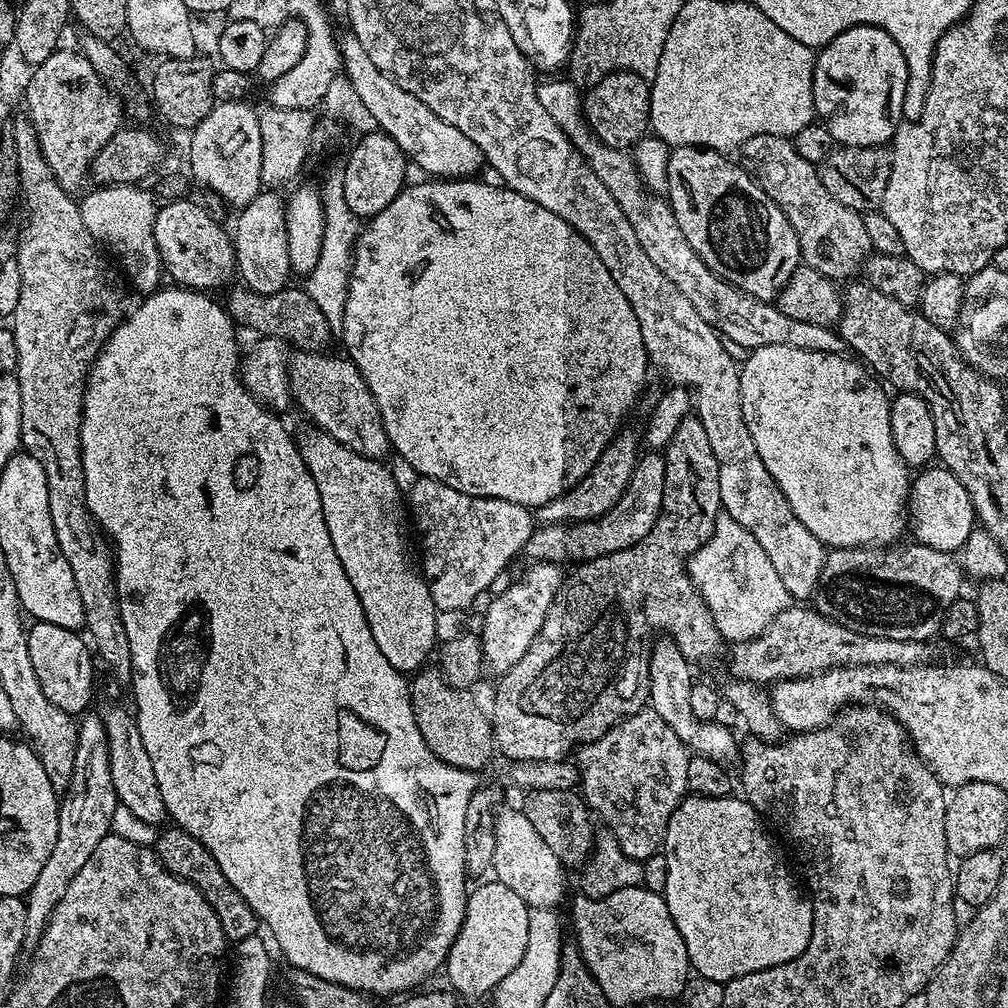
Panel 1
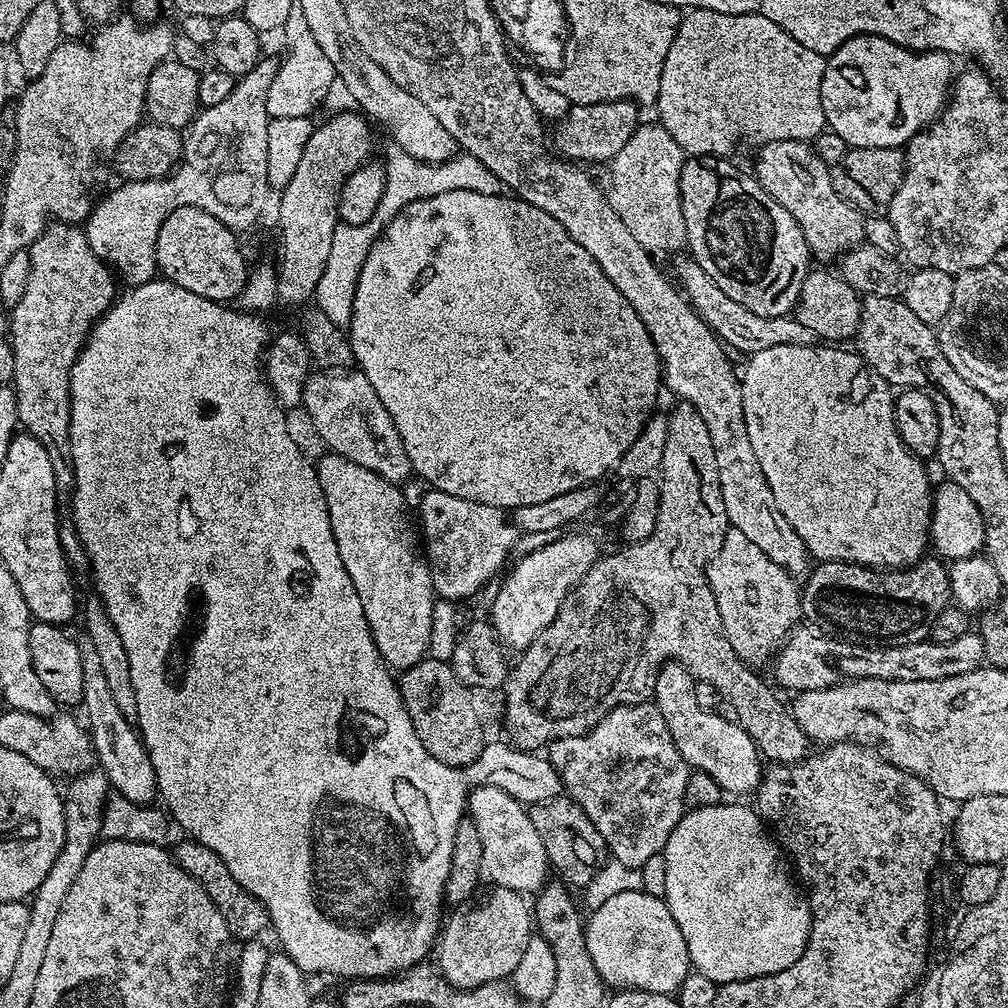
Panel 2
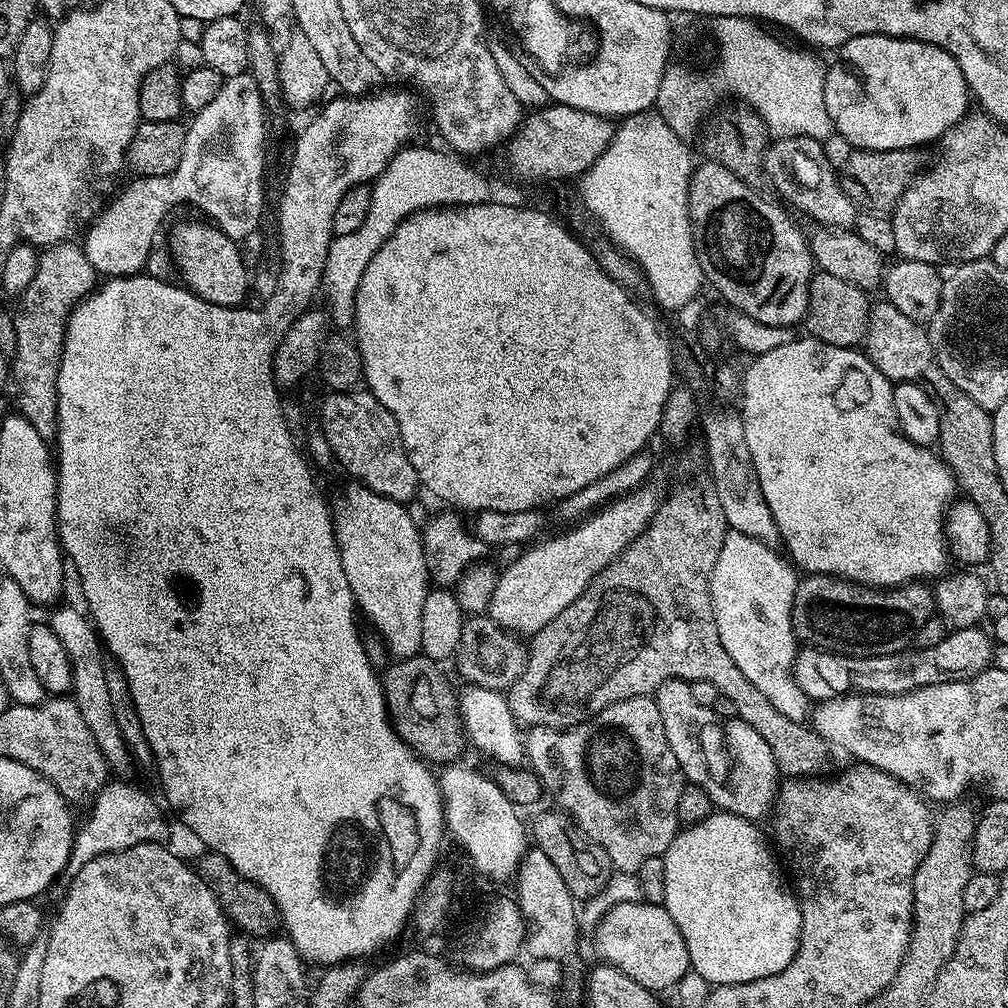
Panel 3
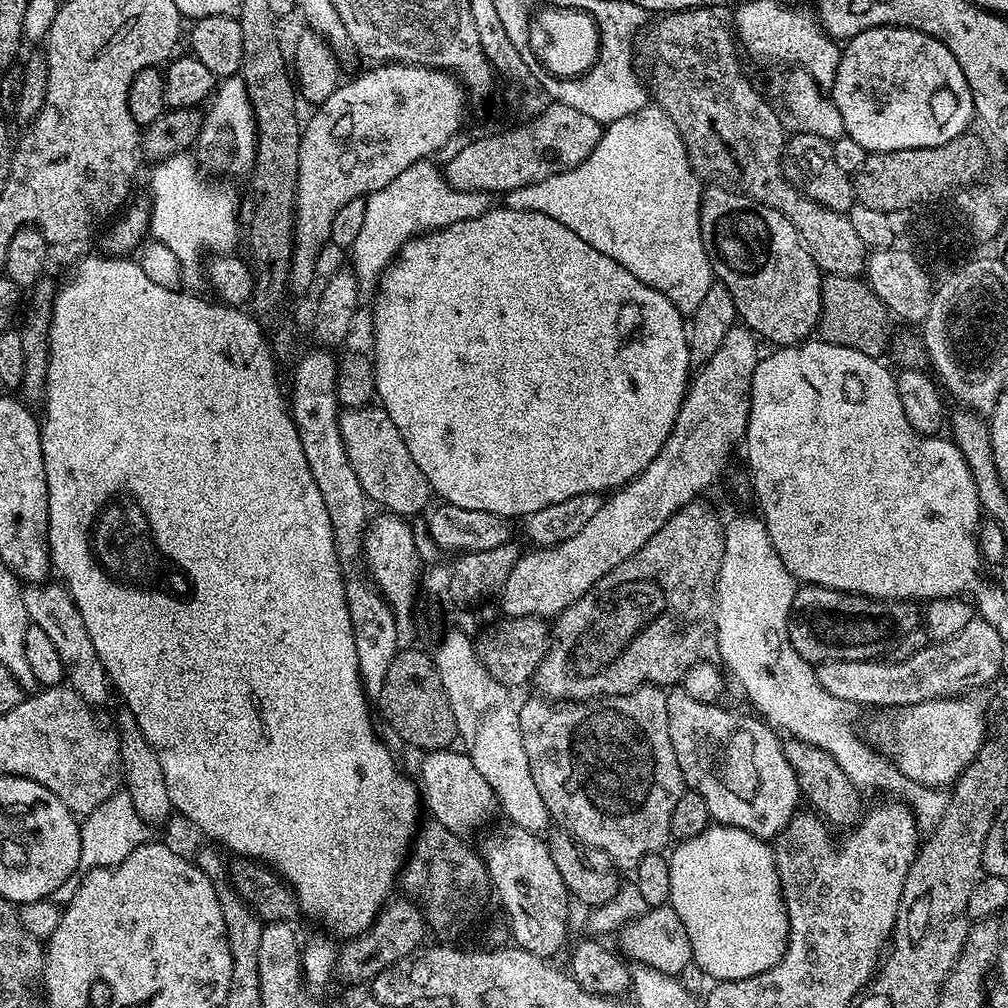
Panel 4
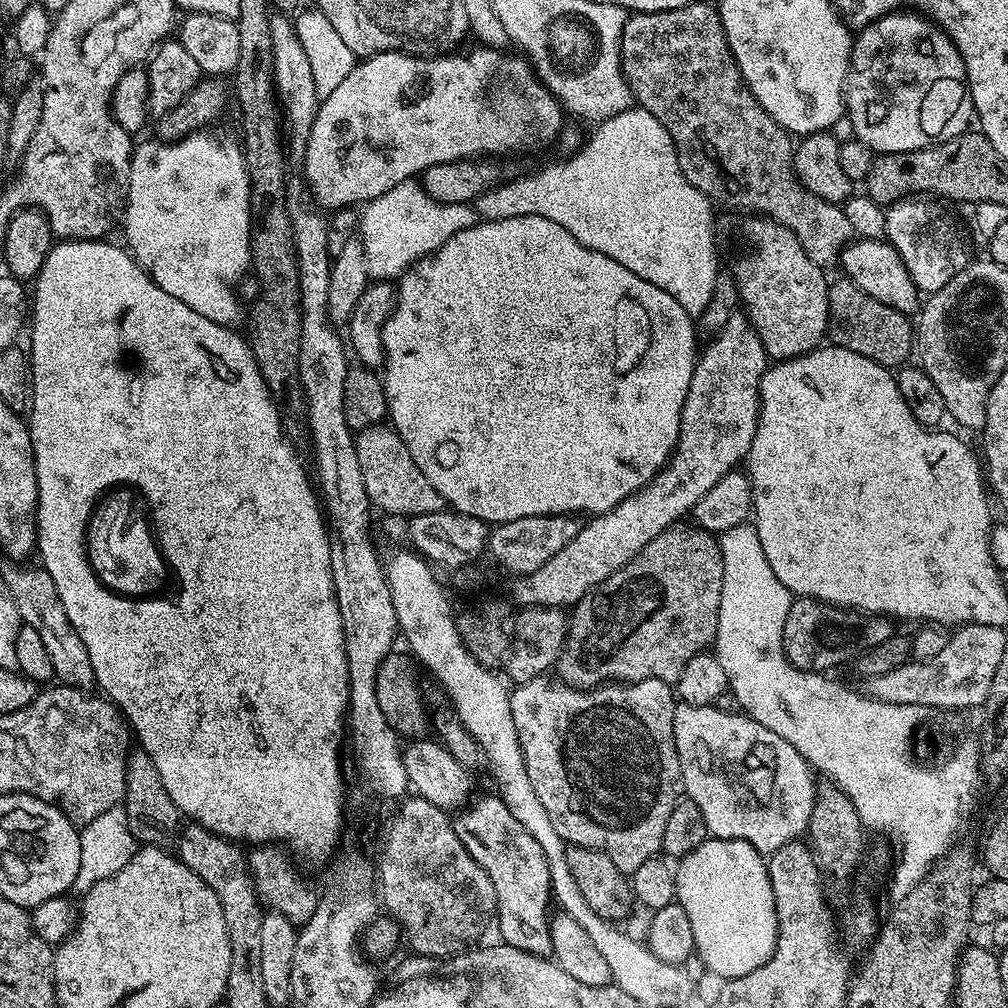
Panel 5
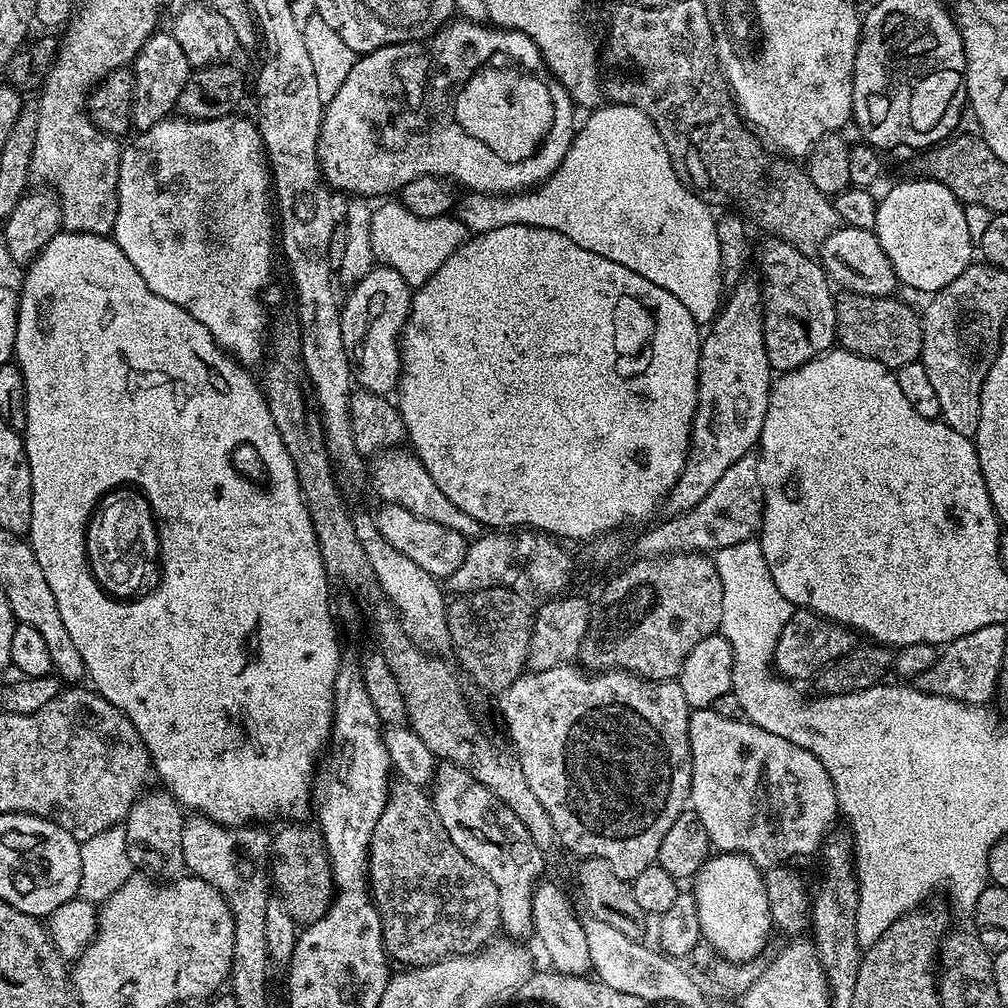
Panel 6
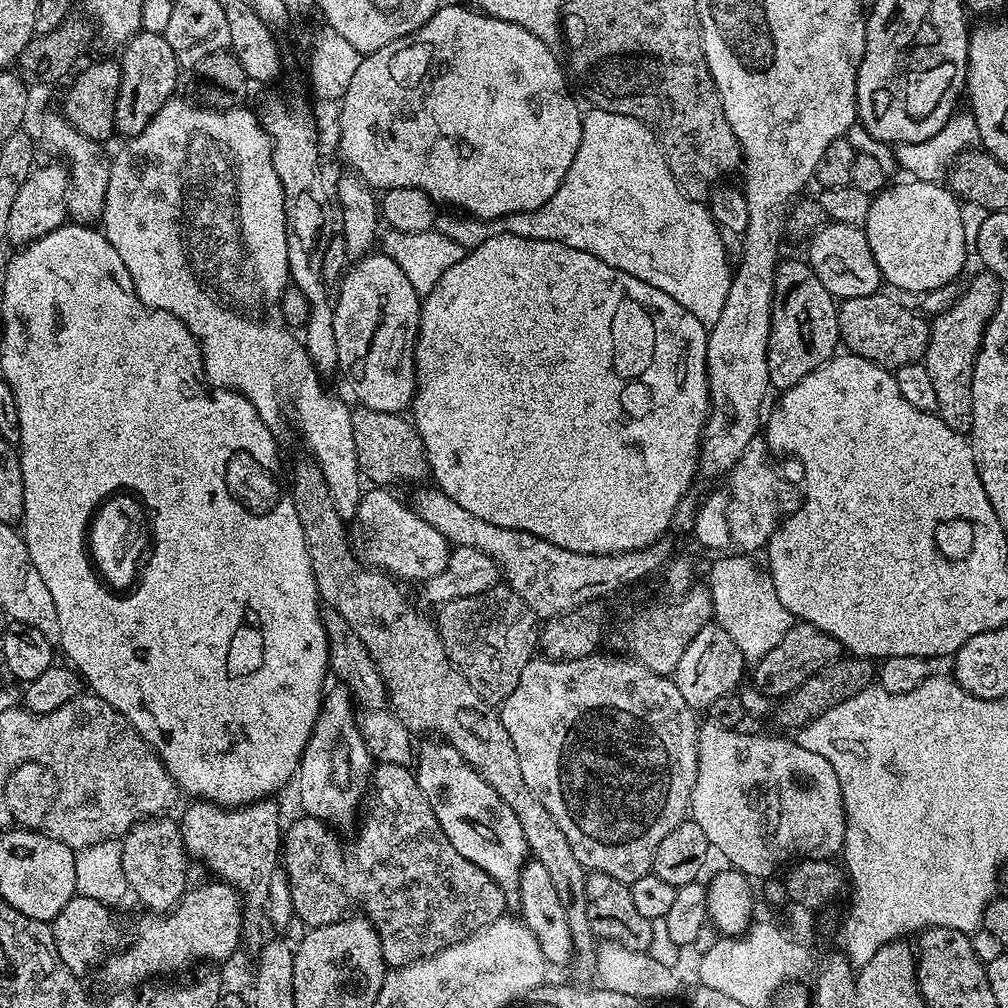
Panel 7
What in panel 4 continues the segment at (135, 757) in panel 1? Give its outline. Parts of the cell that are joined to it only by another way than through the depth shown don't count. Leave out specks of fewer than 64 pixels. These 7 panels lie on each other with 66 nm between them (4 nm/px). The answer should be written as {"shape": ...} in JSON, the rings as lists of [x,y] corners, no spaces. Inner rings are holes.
{"shape":[[[45,582],[23,589],[24,605],[29,621],[38,626],[50,638],[54,650],[58,650],[58,658],[62,660],[64,678],[67,687],[77,692],[90,706],[104,704],[110,696],[110,681],[102,662],[98,658],[98,650],[94,650],[94,642],[90,642],[90,634],[86,634],[86,624],[82,622],[82,614],[72,600],[72,595],[63,583]]]}

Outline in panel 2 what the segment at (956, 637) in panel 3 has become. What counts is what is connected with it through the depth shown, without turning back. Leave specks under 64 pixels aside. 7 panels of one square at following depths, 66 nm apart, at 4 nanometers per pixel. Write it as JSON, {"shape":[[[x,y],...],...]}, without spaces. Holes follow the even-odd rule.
{"shape":[[[800,626],[787,637],[786,643],[775,653],[775,660],[775,683],[781,689],[789,688],[792,694],[799,694],[832,688],[846,680],[878,678],[894,682],[918,682],[954,678],[954,674],[970,674],[985,663],[986,643],[984,644],[982,637],[975,636],[975,631],[969,630],[962,637],[954,642],[946,642],[945,645],[927,639],[921,644],[877,648],[830,636],[811,626]]]}

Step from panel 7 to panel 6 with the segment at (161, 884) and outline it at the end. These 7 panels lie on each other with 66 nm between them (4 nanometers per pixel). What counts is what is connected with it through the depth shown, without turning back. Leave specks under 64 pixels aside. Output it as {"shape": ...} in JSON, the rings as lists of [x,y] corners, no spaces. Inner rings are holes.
{"shape":[[[167,790],[145,791],[128,812],[122,827],[126,830],[126,852],[130,854],[133,869],[151,874],[164,882],[171,882],[183,875],[186,869],[182,858],[182,826],[185,809]]]}

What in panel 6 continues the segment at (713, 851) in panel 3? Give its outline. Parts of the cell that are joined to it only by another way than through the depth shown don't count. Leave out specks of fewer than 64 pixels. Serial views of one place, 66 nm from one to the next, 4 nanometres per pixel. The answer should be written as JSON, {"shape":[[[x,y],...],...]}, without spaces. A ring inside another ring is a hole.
{"shape":[[[717,851],[708,857],[705,863],[696,872],[696,885],[690,888],[691,895],[696,897],[698,906],[698,922],[700,935],[709,941],[717,957],[728,962],[752,962],[752,959],[768,944],[768,931],[773,931],[774,925],[770,906],[766,898],[764,872],[750,858],[740,852]]]}

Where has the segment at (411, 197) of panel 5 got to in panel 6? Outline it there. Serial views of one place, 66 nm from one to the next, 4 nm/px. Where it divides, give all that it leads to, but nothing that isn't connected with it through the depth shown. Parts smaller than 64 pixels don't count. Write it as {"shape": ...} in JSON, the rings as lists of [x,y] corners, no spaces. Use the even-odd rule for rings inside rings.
{"shape":[[[399,202],[377,207],[370,222],[370,246],[374,250],[376,264],[398,270],[398,274],[402,274],[404,281],[413,289],[422,287],[431,276],[438,274],[446,258],[459,250],[469,236],[467,226],[455,215],[427,220]]]}

